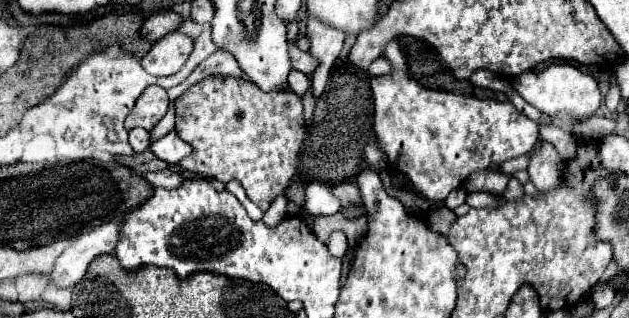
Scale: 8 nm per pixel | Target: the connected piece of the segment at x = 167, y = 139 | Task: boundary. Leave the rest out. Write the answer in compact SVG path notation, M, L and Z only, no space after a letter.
M175 130L169 132L167 136L163 136L161 140L151 142L149 150L151 150L159 160L165 160L165 162L169 162L169 164L177 164L181 158L185 158L185 156L189 156L189 154L193 152L191 146L185 144L185 142L177 136Z

